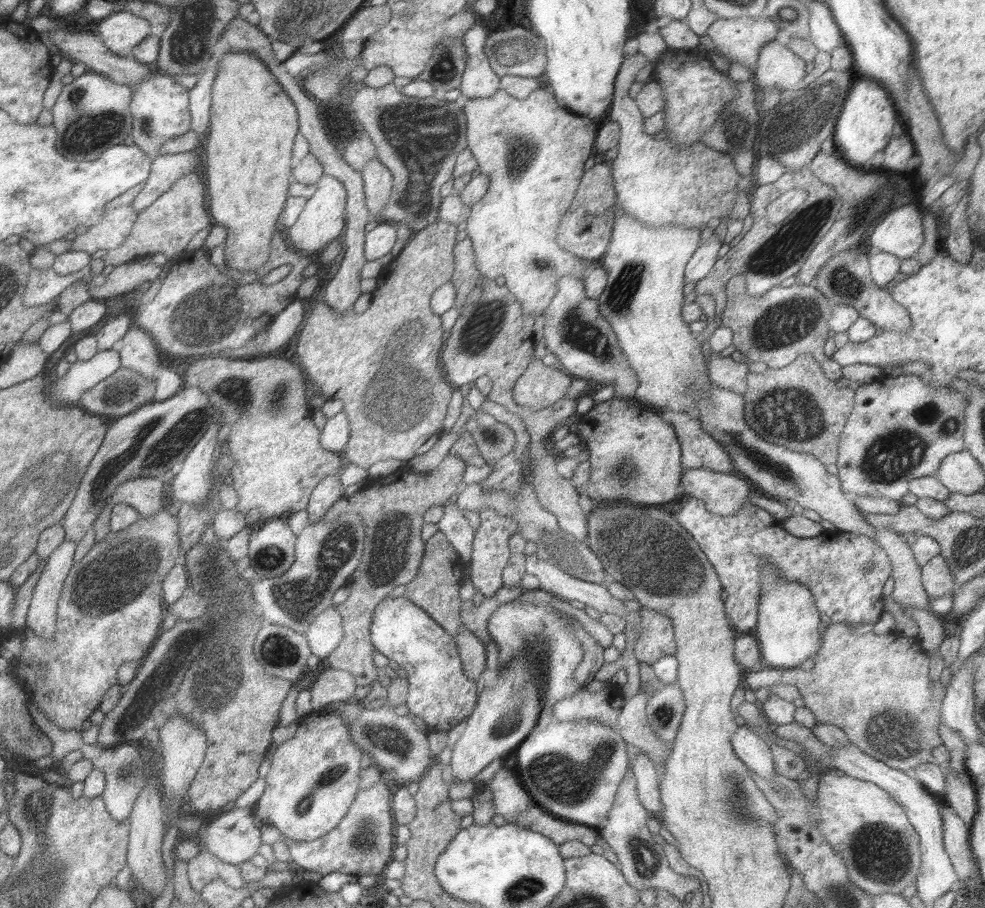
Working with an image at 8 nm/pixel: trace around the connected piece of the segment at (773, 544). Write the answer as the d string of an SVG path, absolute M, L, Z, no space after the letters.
M689 496L679 506L679 512L673 514L675 520L679 522L681 528L685 528L693 540L699 544L703 554L709 558L713 564L719 582L723 584L723 592L727 594L725 598L725 614L731 620L733 630L751 630L757 626L757 614L759 614L759 600L761 600L761 572L763 570L775 570L777 578L785 584L797 584L805 586L817 604L817 612L821 618L821 626L827 628L835 622L851 622L851 624L877 624L881 614L883 614L883 586L887 578L893 572L891 560L887 558L887 552L877 546L875 540L863 534L855 532L823 532L817 538L797 538L791 536L787 530L783 530L781 522L765 512L759 506L745 506L735 512L735 516L715 516L705 508L705 502L701 498Z

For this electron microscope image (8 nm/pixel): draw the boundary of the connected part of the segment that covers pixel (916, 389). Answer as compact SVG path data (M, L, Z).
M909 374L871 382L865 386L855 386L855 404L839 436L837 454L837 478L845 496L887 498L893 502L901 502L901 498L909 494L911 480L935 476L939 464L949 454L965 450L965 408L965 394L959 394L953 388L933 388L925 382L923 376L917 378Z

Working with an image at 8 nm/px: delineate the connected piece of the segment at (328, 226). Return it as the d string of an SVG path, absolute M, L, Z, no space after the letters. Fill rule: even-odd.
M323 174L319 180L317 180L317 190L313 192L313 196L307 200L303 212L299 214L297 222L291 226L291 228L285 228L285 234L289 238L289 244L299 252L299 254L309 254L309 256L315 256L319 254L319 250L323 250L323 246L327 246L329 242L337 240L337 236L341 234L343 226L345 226L345 198L347 198L347 190L345 186L333 178L333 176L327 176Z

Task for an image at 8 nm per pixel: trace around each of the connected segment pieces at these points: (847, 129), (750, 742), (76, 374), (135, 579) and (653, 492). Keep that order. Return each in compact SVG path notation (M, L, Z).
M859 78L851 84L849 94L841 106L839 118L835 122L835 130L833 130L833 144L835 148L841 152L841 158L851 164L851 166L861 166L865 164L875 152L885 150L885 146L889 144L891 136L891 128L897 122L897 100L889 98L891 94L887 90L883 90L879 86L877 80L869 80L869 78Z
M739 726L739 730L731 738L731 746L737 758L743 760L745 766L759 778L771 780L773 776L777 776L771 746L765 740L761 740L757 734L753 734L751 730Z
M113 350L97 352L87 362L71 364L71 368L67 370L67 376L51 384L51 398L57 400L59 404L77 406L79 394L91 390L95 384L109 378L119 368L121 368L119 354L115 354Z
M163 508L151 516L137 514L137 522L125 530L109 532L103 540L97 540L95 546L79 558L79 562L73 564L59 594L55 634L49 638L37 636L25 626L19 632L23 652L11 662L11 676L19 680L23 692L27 694L27 704L35 706L41 718L47 718L59 730L79 732L81 724L99 708L103 694L117 684L119 668L127 662L141 662L149 654L153 642L161 634L163 614L167 612L161 584L175 566L179 552L181 542L177 534L177 518Z
M617 398L597 402L587 414L577 416L577 438L585 446L585 460L591 464L591 474L585 486L585 492L593 504L611 504L627 500L629 504L663 504L677 496L677 486L681 484L683 466L681 466L681 446L675 436L675 428L667 422L661 412L649 404L639 402L637 398Z

